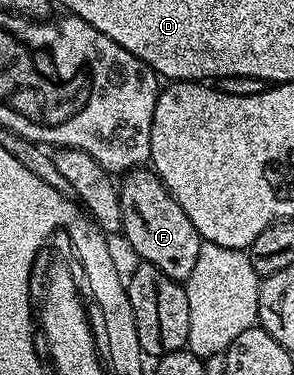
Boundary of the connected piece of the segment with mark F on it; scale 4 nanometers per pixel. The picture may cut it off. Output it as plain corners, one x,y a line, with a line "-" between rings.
149,168
130,170
120,179
121,207
123,220
121,234
129,241
129,246
142,262
149,262
159,272
177,282
184,283
195,269
195,260
199,256
199,248
203,241
197,233
195,224
187,220
187,212
179,208
179,204
169,194
168,188

